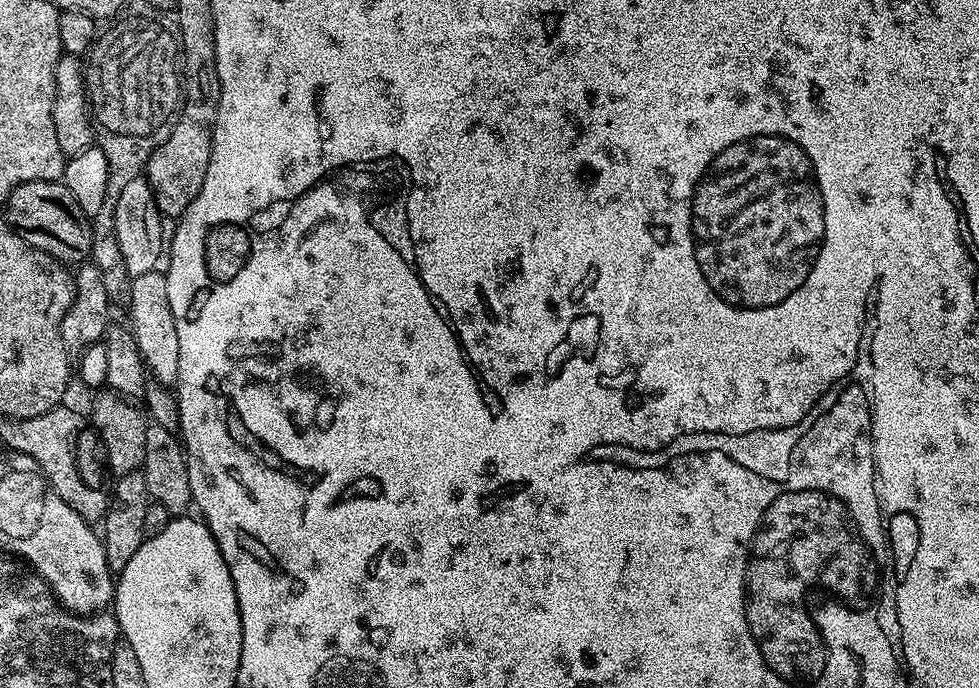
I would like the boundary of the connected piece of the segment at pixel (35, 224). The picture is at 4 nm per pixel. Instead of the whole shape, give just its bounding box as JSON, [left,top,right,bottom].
[6,180,93,262]

